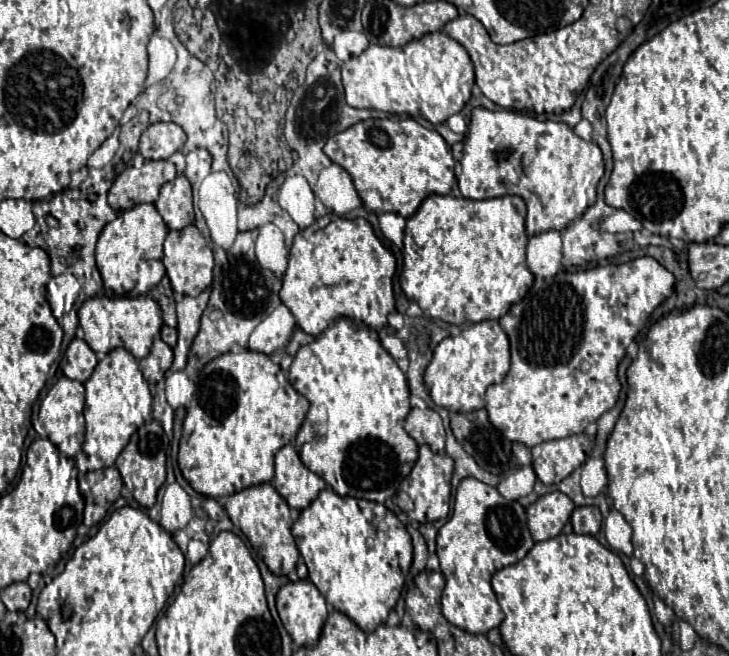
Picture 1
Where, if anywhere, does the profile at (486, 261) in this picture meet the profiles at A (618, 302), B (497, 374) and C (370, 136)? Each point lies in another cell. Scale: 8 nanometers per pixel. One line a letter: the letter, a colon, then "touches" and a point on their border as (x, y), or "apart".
A: touches (520, 300)
B: touches (479, 321)
C: touches (425, 198)

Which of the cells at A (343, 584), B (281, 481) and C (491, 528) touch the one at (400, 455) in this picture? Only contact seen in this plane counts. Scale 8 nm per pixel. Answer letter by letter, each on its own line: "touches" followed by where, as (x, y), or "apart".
A: touches (356, 497)
B: touches (307, 466)
C: apart

